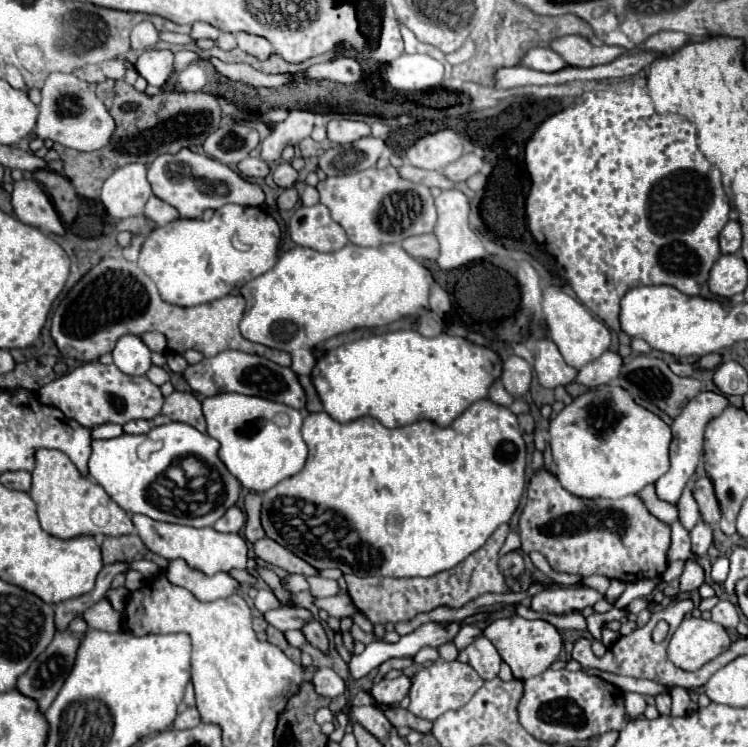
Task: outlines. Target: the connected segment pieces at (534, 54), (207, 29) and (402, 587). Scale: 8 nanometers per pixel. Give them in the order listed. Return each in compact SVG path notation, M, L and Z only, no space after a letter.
M533 48L523 58L523 66L551 74L551 72L559 72L559 70L567 68L569 64L551 48Z
M195 22L195 24L193 24L193 30L191 30L191 38L193 38L193 40L199 40L199 38L211 38L211 40L217 42L217 38L219 38L219 30L213 28L211 24Z
M499 526L495 534L481 546L477 552L467 556L463 564L439 572L431 578L383 578L383 576L367 576L359 578L355 574L347 574L347 594L355 608L373 624L387 624L387 622L403 622L411 620L421 612L431 612L437 606L449 606L449 608L461 608L469 600L485 594L485 592L507 592L505 578L499 574L497 558L499 548L503 546L507 538L507 526Z

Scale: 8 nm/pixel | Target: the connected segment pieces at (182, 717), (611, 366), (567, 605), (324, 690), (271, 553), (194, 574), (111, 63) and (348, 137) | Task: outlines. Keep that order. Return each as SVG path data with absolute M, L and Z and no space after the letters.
M187 708L185 712L177 714L177 718L175 718L175 722L173 722L173 728L175 728L175 730L187 730L187 728L195 728L199 722L201 722L201 720L199 720L197 708Z
M607 350L595 362L589 362L587 366L579 368L579 374L577 374L575 382L583 384L583 386L589 386L589 388L605 386L605 384L609 384L611 380L615 380L619 376L621 366L623 366L621 356L617 352Z
M561 586L553 590L543 590L533 596L531 608L535 612L551 612L551 614L565 614L565 612L581 612L587 606L593 606L601 600L603 594L587 588L587 586Z
M319 668L317 674L313 676L313 686L317 694L329 696L329 698L335 698L345 692L343 678L339 678L331 668Z
M261 538L259 542L253 544L253 550L255 550L257 558L265 560L267 564L283 568L285 572L295 572L295 574L303 574L303 576L315 576L317 574L317 570L313 566L309 566L305 560L297 558L293 552L279 546L271 538Z
M181 558L169 562L169 566L165 570L165 576L167 576L167 580L173 586L181 586L181 588L189 590L201 602L211 602L211 600L227 598L239 586L239 582L233 580L227 572L219 572L219 574L213 574L213 576L205 576L201 570L191 568Z
M107 60L101 64L101 70L107 78L113 78L113 80L121 80L125 76L125 66L121 60Z
M335 118L327 124L327 138L335 144L349 144L371 134L371 128L365 122L353 122L345 118Z

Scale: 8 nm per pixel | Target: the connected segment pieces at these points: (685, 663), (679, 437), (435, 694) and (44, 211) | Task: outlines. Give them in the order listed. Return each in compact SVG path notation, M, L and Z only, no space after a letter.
M687 618L671 636L667 654L681 670L699 670L709 660L717 658L731 646L727 630L713 620Z
M701 392L701 394L695 396L695 398L681 410L681 414L673 420L673 424L671 424L673 440L671 440L671 446L669 446L671 468L669 468L667 474L663 474L663 476L655 482L655 492L657 492L657 498L659 498L659 500L671 502L673 506L677 506L685 484L691 480L691 476L695 474L695 468L697 468L697 464L699 464L699 458L701 458L701 452L703 452L703 430L705 430L707 422L713 420L715 416L719 416L725 408L727 408L727 398L725 398L723 394L717 394L717 392Z
M433 662L429 666L423 666L417 674L415 674L415 682L411 686L409 692L409 710L425 720L437 720L441 714L445 714L447 710L459 710L461 706L465 706L471 696L483 686L483 678L469 666L463 662Z
M25 178L17 180L15 190L11 194L11 204L15 216L21 222L39 228L45 234L59 234L59 236L65 234L57 210L53 208L45 190L35 180L25 180Z

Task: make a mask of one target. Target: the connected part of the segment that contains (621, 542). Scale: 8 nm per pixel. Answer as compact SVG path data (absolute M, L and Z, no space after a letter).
M547 470L537 472L527 488L527 504L519 516L521 548L525 554L541 552L553 570L569 574L601 574L621 582L637 582L643 578L659 578L667 568L667 550L671 544L671 532L665 522L659 522L647 512L637 496L625 496L619 500L595 498L585 500L569 494L561 482Z

